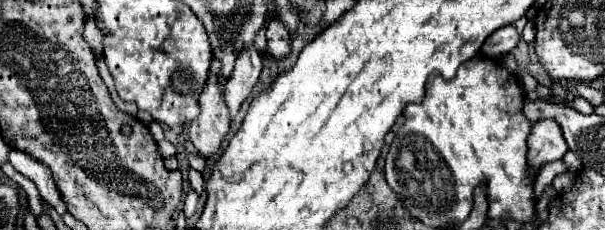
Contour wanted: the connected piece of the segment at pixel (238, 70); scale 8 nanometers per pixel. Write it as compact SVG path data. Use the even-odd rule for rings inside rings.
M254 47L242 51L236 59L234 71L224 89L224 101L228 105L232 119L238 115L238 109L244 103L244 99L252 93L254 85L260 79L260 73L262 73L262 55L258 55Z

